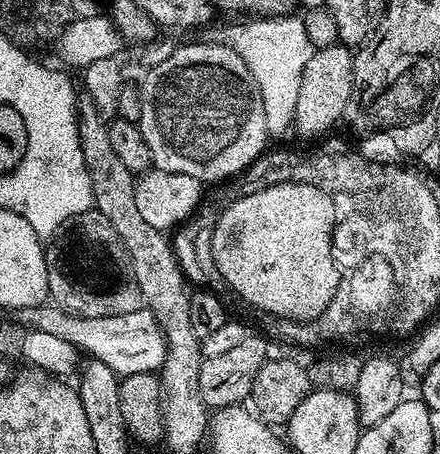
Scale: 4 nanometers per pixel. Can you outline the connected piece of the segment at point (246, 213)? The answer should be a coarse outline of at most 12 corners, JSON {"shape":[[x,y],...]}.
{"shape":[[276,184],[213,229],[225,284],[306,323],[342,282],[322,189]]}

